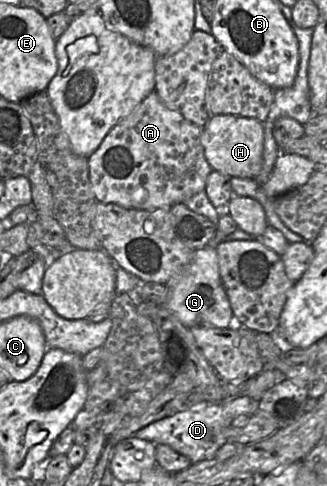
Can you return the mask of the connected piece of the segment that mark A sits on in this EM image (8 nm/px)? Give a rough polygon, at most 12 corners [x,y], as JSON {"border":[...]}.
{"border":[[151,92],[87,158],[95,198],[170,209],[213,171]]}

